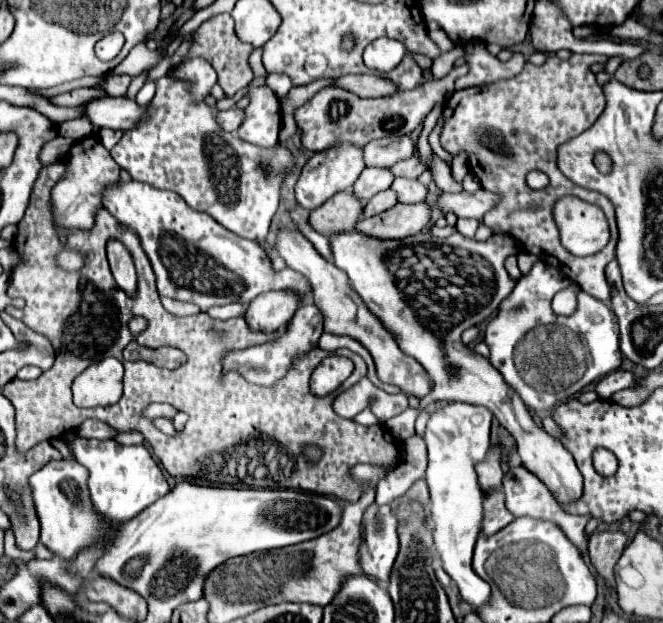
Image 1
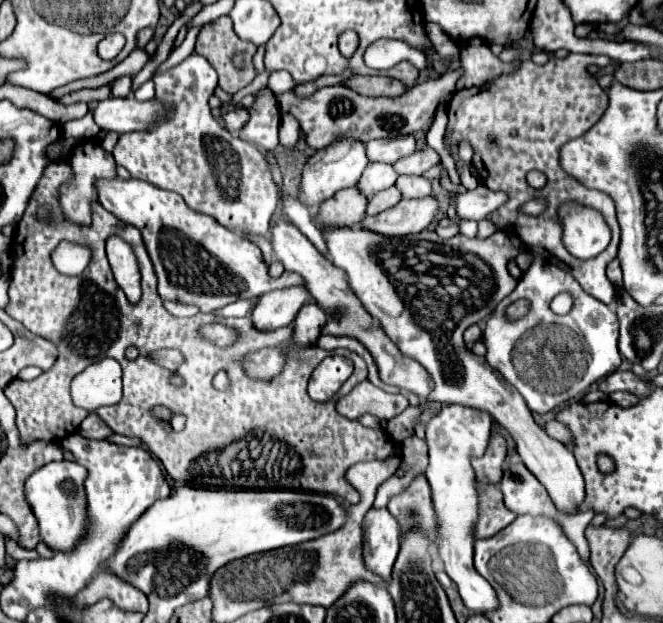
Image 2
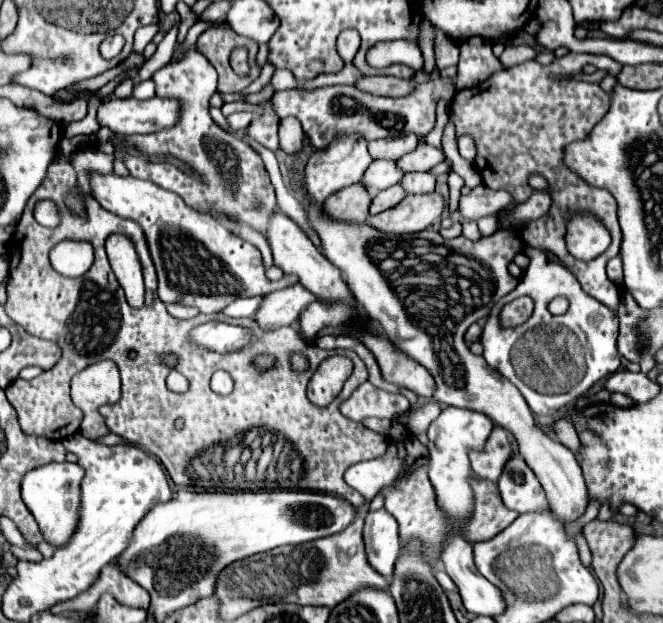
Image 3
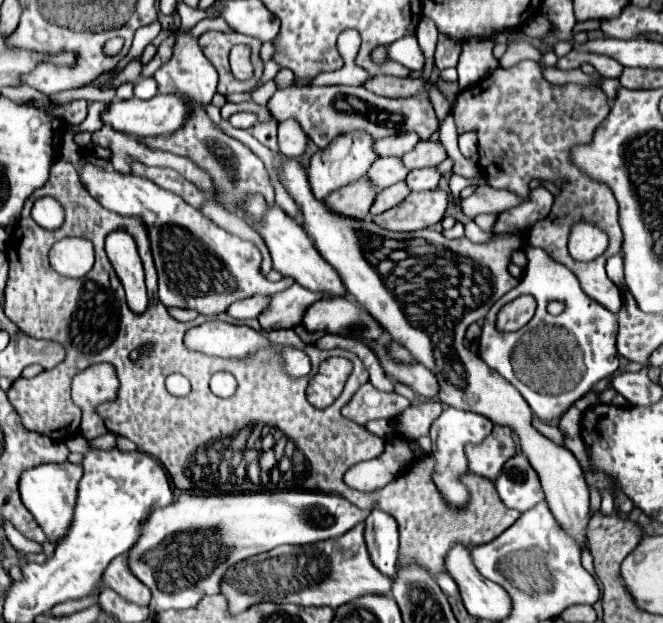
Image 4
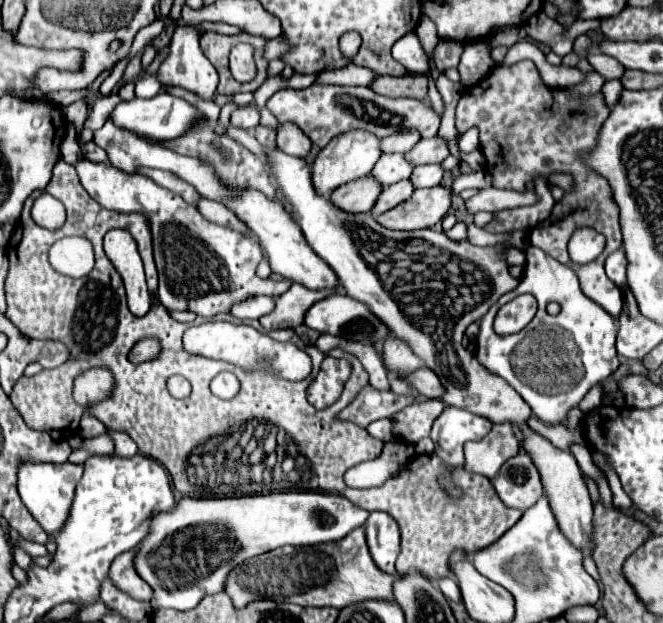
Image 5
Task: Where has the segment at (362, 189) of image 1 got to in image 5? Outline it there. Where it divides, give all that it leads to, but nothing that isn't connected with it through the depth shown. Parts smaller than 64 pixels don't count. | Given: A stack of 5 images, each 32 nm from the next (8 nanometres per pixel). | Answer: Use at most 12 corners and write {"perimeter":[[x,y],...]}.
{"perimeter":[[382,154],[370,176],[384,188],[412,174],[402,154]]}

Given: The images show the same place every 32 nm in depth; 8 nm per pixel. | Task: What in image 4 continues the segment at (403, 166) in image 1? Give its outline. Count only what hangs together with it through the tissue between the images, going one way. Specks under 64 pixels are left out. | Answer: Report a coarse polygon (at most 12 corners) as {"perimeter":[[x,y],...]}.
{"perimeter":[[420,140],[412,152],[402,156],[408,170],[438,166],[444,146]]}

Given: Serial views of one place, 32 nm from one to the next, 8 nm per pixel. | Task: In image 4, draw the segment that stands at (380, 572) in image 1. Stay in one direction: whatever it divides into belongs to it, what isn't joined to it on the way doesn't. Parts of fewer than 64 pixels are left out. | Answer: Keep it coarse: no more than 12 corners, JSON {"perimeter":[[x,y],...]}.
{"perimeter":[[372,510],[364,530],[372,564],[394,578],[398,524]]}

